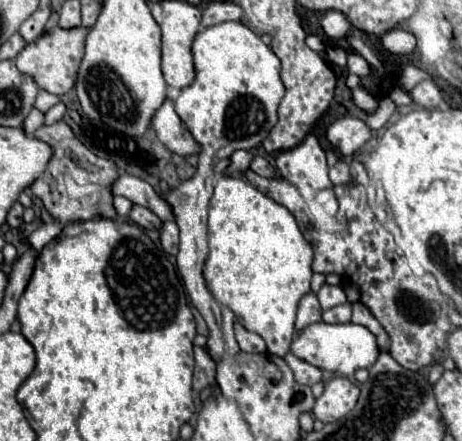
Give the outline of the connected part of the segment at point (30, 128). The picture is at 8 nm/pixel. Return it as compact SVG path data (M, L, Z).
M33 109L29 115L27 115L27 119L25 119L25 123L23 123L23 131L27 133L27 135L33 135L35 133L35 129L39 129L41 125L43 125L43 113L41 111L37 111L37 109Z

